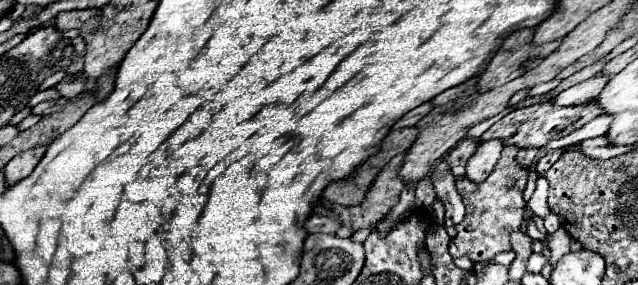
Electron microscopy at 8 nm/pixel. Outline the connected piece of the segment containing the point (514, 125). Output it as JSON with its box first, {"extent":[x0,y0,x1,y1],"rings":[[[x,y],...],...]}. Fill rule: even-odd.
{"extent":[481,101,605,147],"rings":[[[551,101],[547,103],[539,103],[533,107],[525,107],[525,109],[517,109],[507,113],[503,119],[499,119],[487,133],[481,137],[481,141],[491,139],[501,139],[503,145],[515,145],[515,147],[543,147],[547,145],[551,139],[559,139],[565,137],[577,129],[581,129],[585,123],[593,121],[595,117],[603,115],[605,111],[597,105],[597,101],[585,103],[585,105],[573,105],[573,107],[557,107]]]}

